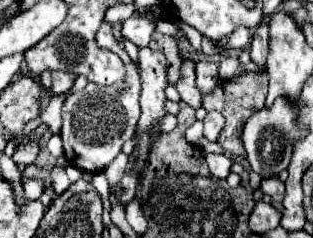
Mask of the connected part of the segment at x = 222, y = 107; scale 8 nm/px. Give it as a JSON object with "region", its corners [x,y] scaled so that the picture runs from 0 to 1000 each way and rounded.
{"region":[[[850,303],[843,311],[786,311],[786,319],[767,319],[754,336],[716,336],[703,345],[671,395],[652,395],[645,403],[645,454],[652,462],[696,462],[709,471],[709,487],[722,496],[722,529],[709,538],[703,571],[696,571],[696,605],[754,647],[754,655],[780,655],[780,630],[773,630],[773,588],[767,588],[767,563],[773,563],[773,529],[786,521],[786,496],[843,445],[843,420],[850,420],[850,395],[856,395],[856,361],[850,361]]]}

